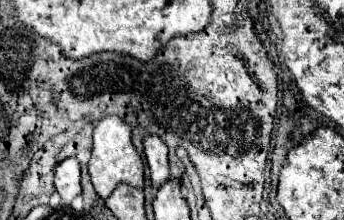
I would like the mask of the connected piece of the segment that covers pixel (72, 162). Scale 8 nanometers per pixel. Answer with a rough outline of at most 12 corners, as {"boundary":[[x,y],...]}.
{"boundary":[[68,157],[56,165],[56,191],[72,201],[82,193],[80,163]]}

